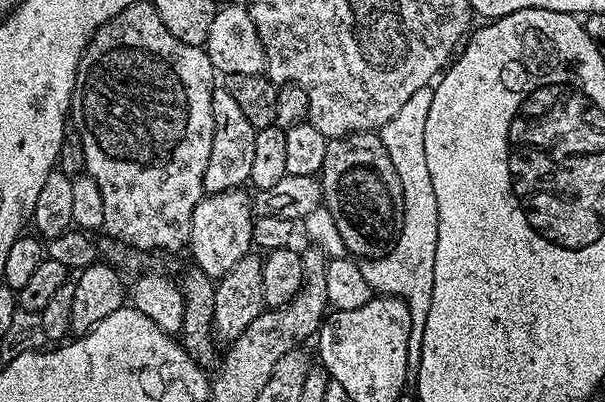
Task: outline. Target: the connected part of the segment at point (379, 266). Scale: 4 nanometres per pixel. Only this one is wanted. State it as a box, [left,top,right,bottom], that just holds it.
[359,85,437,351]

